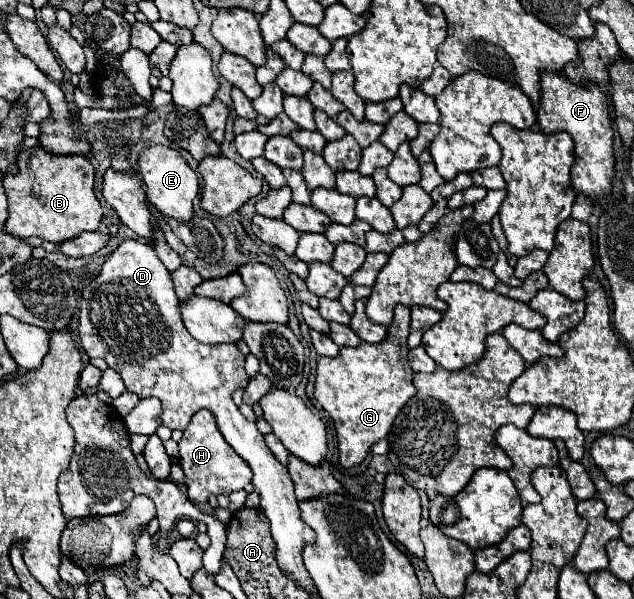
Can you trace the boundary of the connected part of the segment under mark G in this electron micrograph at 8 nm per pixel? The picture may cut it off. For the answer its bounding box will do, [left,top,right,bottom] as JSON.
[315,306,415,468]

